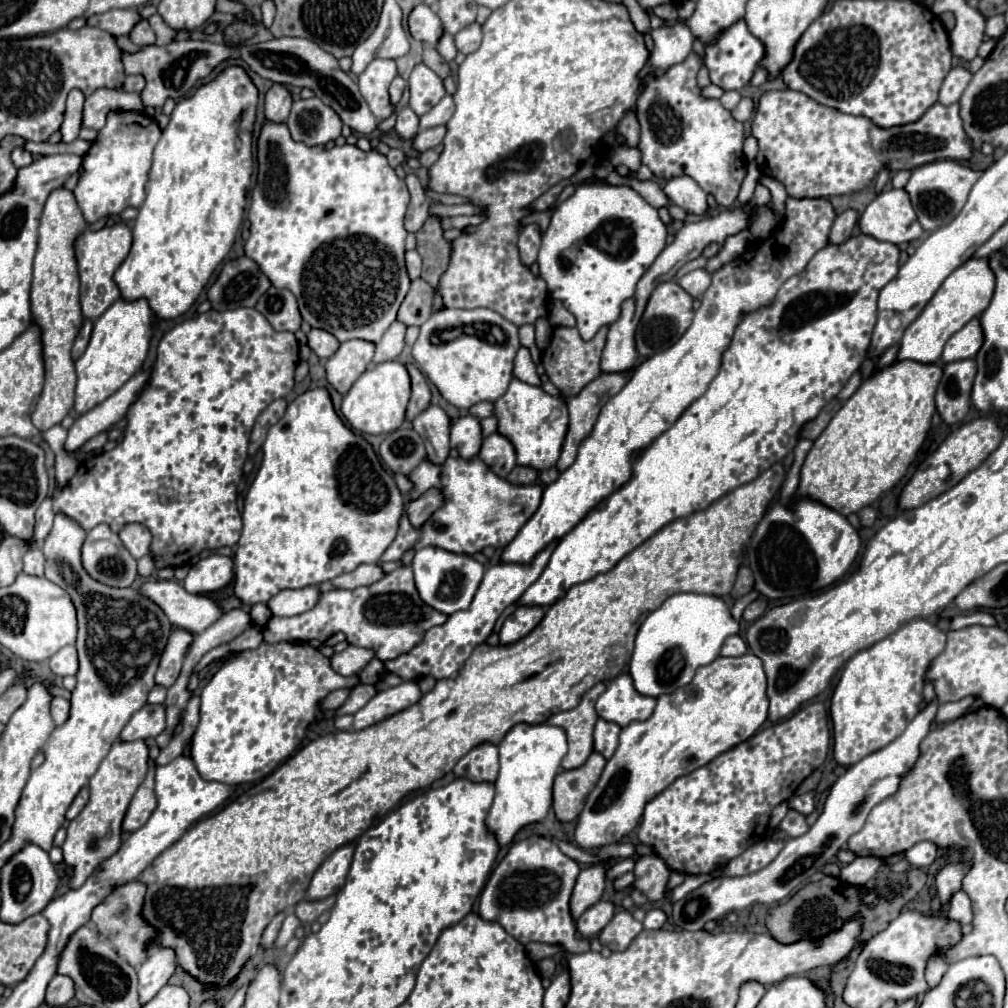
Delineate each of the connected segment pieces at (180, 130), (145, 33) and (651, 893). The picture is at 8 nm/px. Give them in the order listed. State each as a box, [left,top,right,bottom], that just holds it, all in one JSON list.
[[115,66,259,318],[129,20,155,46],[635,856,671,902]]

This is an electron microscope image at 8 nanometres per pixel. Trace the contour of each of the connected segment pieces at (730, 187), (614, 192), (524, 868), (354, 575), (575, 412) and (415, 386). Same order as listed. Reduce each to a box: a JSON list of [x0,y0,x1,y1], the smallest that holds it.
[[637,52,747,208],[537,184,667,340],[479,836,589,952],[319,564,385,592],[557,372,631,472],[407,364,431,420]]

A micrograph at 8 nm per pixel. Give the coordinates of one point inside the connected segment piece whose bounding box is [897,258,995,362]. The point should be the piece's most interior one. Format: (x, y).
(966, 292)

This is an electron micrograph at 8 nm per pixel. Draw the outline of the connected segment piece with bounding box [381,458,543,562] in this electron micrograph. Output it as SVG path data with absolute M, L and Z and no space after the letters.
M447 458L443 466L435 466L425 460L409 474L409 480L415 484L415 488L407 500L421 496L429 488L441 488L445 492L445 506L441 506L419 530L409 526L407 516L403 516L399 532L393 544L383 552L381 562L399 560L405 550L419 550L423 546L439 546L455 554L475 554L487 546L505 548L521 530L521 526L535 514L543 494L543 486L539 484L507 484L505 480L495 476L479 458L473 458L471 462L465 462L461 458Z

